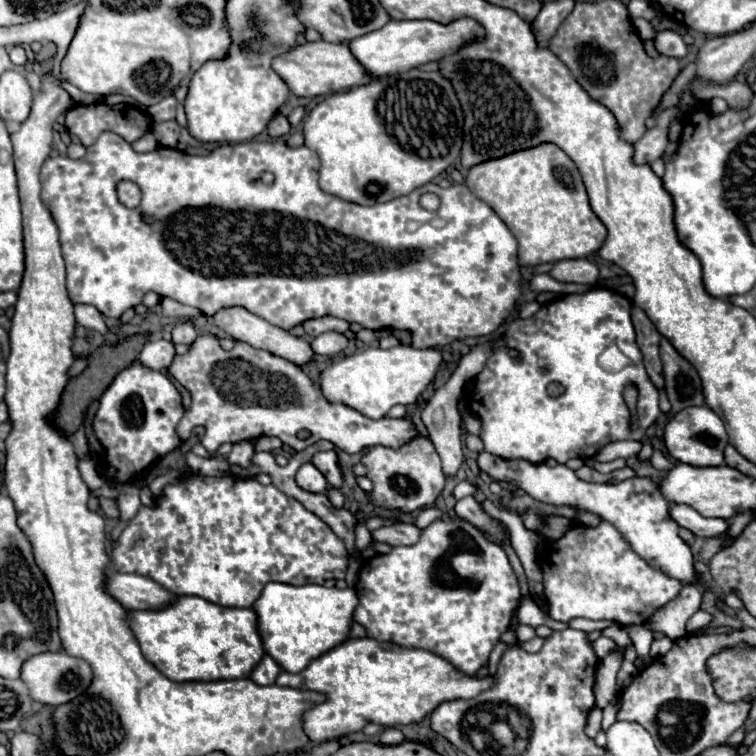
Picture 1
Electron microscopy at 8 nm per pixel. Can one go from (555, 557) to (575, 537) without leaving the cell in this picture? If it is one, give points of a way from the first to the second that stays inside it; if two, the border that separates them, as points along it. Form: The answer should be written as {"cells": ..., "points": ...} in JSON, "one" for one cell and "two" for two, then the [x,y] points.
{"cells":"one","points":[[572,553]]}

